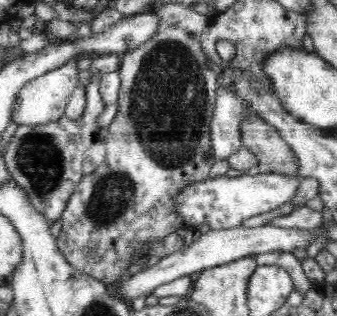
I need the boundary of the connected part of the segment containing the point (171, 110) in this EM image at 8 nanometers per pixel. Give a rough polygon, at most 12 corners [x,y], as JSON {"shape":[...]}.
{"shape":[[176,26],[121,56],[59,250],[108,287],[208,179],[217,73]]}

